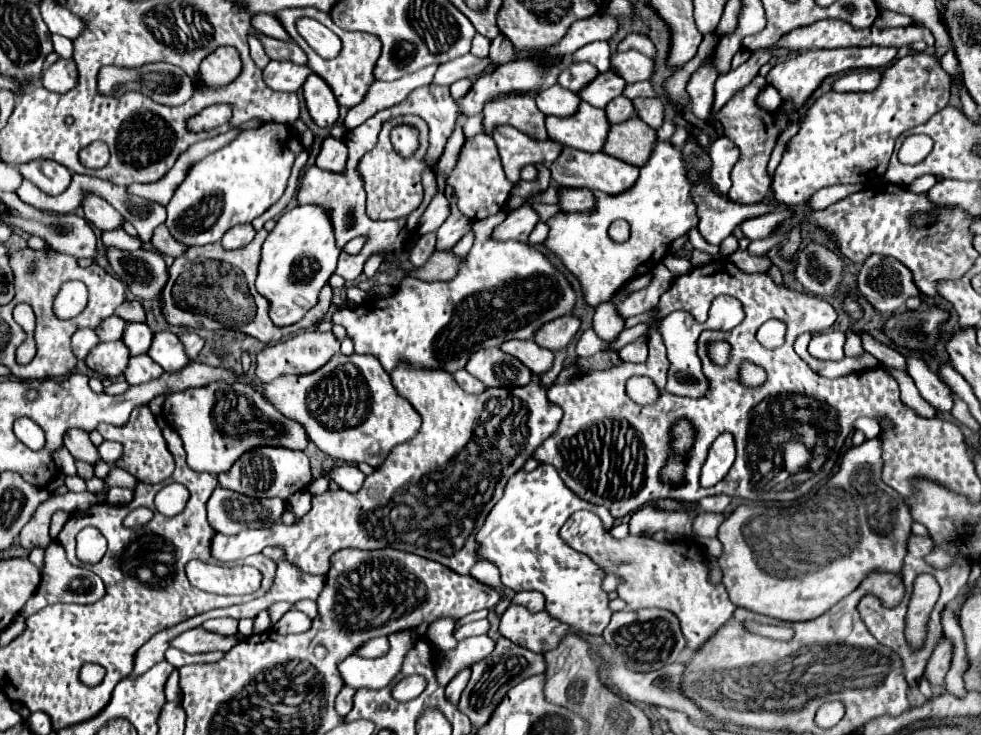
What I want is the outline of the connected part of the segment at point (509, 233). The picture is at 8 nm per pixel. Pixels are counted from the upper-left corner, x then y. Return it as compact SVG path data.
M521 206L517 210L511 210L507 218L493 230L493 238L497 242L507 242L507 240L523 240L527 242L527 236L531 234L533 226L539 222L539 216L531 206Z

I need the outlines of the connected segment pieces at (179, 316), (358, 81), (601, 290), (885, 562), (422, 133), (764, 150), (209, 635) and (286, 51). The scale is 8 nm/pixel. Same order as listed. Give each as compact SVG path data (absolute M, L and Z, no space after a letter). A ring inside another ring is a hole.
M259 230L251 244L247 244L241 250L225 250L221 244L207 244L207 246L195 246L187 248L179 258L175 258L173 266L169 268L169 282L163 288L163 314L169 324L175 326L187 326L187 328L205 328L205 330L221 330L221 328L233 328L243 334L249 334L263 344L279 342L283 336L289 336L301 328L315 326L325 312L331 306L333 288L329 286L329 294L321 294L315 308L309 310L309 316L303 316L293 326L279 328L271 322L267 316L267 302L265 298L255 290L255 276L257 276L257 264L261 254L261 244L267 238L267 230Z
M287 8L287 10L279 10L275 16L277 16L279 22L283 24L283 28L285 28L287 34L291 36L291 40L295 40L295 42L303 48L303 52L307 54L307 58L309 58L309 64L307 64L307 66L311 66L311 70L313 70L315 74L319 74L319 76L331 86L331 90L333 90L333 94L335 94L335 98L337 98L337 102L339 102L341 106L355 106L355 104L359 104L359 102L363 100L363 96L365 96L369 84L375 80L375 78L373 78L373 66L375 66L375 62L377 62L377 58L379 58L379 52L381 52L381 42L379 42L379 38L366 32L341 30L339 26L335 26L335 22L331 20L329 14L323 14L323 12L315 10L315 8L299 8L299 10ZM301 16L309 16L309 18L319 20L321 24L325 24L329 30L333 30L333 32L341 38L343 48L341 48L341 52L339 52L339 58L325 60L325 58L321 58L319 54L315 54L315 52L309 48L309 44L307 44L307 42L299 36L299 32L295 30L295 22L297 22L297 18L301 18Z
M657 142L649 162L641 166L639 182L635 182L631 190L615 196L593 192L593 210L557 212L555 216L551 216L545 222L551 230L545 246L579 280L583 300L595 308L607 302L633 278L653 272L657 262L663 260L663 256L669 252L671 244L677 238L685 236L693 226L697 226L699 218L689 190L691 184L685 176L681 150L671 146L669 142ZM615 220L627 220L631 226L631 238L623 244L613 242L607 234L611 222Z
M875 438L875 440L869 440L869 442L863 442L861 446L857 448L849 448L843 458L841 458L841 464L839 464L839 470L827 480L827 484L817 492L817 496L811 496L807 502L801 502L801 504L795 504L795 506L787 506L787 508L779 508L779 506L759 506L755 508L753 512L753 504L751 502L745 502L741 504L719 528L719 540L723 544L723 554L719 558L719 568L723 570L723 584L729 592L729 600L733 602L733 606L737 608L747 608L751 612L757 612L757 614L763 614L763 616L771 616L771 618L777 618L777 620L785 620L785 622L799 622L799 620L811 620L815 616L821 616L823 612L827 612L833 604L837 604L843 596L851 594L859 582L871 572L871 570L881 570L881 572L893 572L893 574L899 574L901 572L901 566L903 566L903 558L905 558L905 544L907 544L907 534L911 534L911 524L913 524L913 518L909 514L909 508L903 500L899 500L899 494L889 488L887 484L883 484L881 480L881 440ZM857 520L857 534L859 536L851 536L851 522Z
M405 114L405 116L399 116L399 118L389 118L381 132L379 132L379 142L377 146L367 152L361 162L359 162L359 172L365 180L365 190L367 190L367 216L371 220L391 220L391 218L405 218L412 211L418 208L423 201L423 187L421 184L421 172L431 168L433 172L437 172L435 166L427 166L427 160L425 160L425 154L427 154L427 146L429 146L429 138L427 138L427 124L423 118L419 116L413 116L413 114ZM401 122L407 122L407 124L413 124L417 126L419 130L419 150L411 156L411 158L401 158L393 146L389 144L389 124L401 124ZM375 196L379 196L379 200L387 200L387 208L385 206L377 206L375 202Z
M757 76L755 82L751 82L751 86L745 86L743 92L735 94L725 106L723 106L723 112L719 112L719 122L721 126L725 128L725 136L729 140L735 142L735 146L741 150L741 156L739 160L735 162L733 170L731 170L731 190L729 190L729 198L737 204L755 204L755 202L761 202L771 186L771 178L767 176L767 162L769 162L769 156L777 144L777 128L773 126L773 114L765 112L763 108L757 106L755 102L755 96L765 88L765 78L763 76Z
M191 628L183 634L179 634L177 638L171 640L171 646L183 652L191 652L191 654L199 654L199 652L213 652L213 650L221 650L221 652L229 652L237 642L241 640L241 636L219 636L213 632L199 628Z
M257 34L257 38L263 42L263 48L267 50L267 56L271 60L289 60L289 62L305 66L307 60L299 56L299 46L295 42L281 42L281 40L263 36L263 34Z

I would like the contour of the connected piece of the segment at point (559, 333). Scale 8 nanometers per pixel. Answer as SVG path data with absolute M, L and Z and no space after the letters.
M565 314L563 318L555 318L555 320L547 322L547 326L539 328L535 332L533 340L547 350L559 350L571 342L571 338L579 330L579 326L581 326L581 320L577 316Z

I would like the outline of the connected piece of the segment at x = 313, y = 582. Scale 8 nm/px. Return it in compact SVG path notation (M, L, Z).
M281 560L275 584L265 596L261 596L259 600L251 600L247 604L237 604L237 606L229 606L229 608L213 608L207 614L211 614L211 618L255 616L261 610L267 610L271 604L281 602L281 600L289 602L289 604L297 604L301 600L317 600L317 596L323 588L323 582L325 582L323 576L303 574L297 566L291 566L291 562Z

